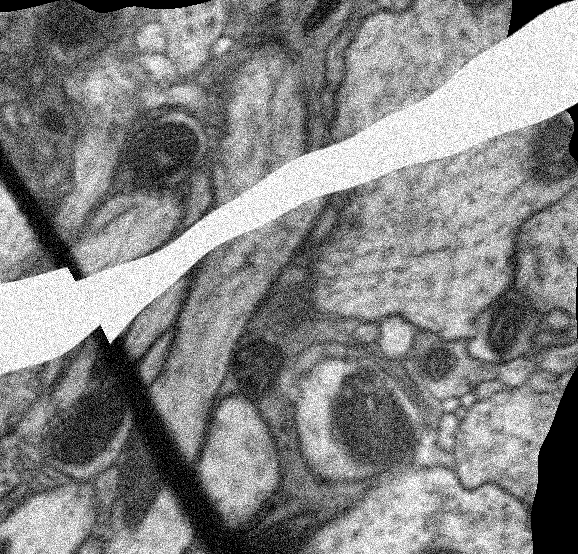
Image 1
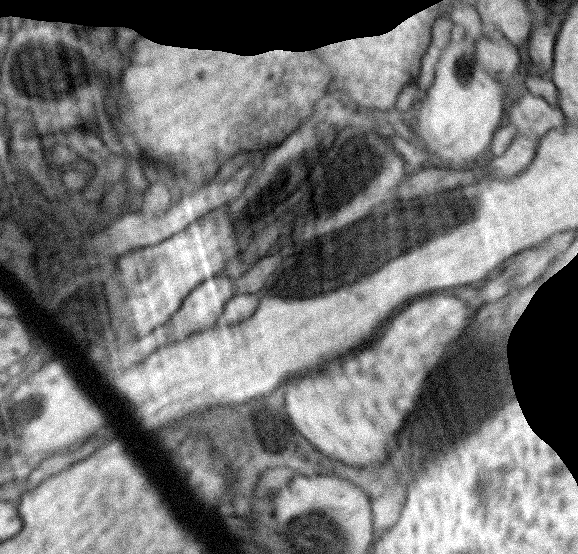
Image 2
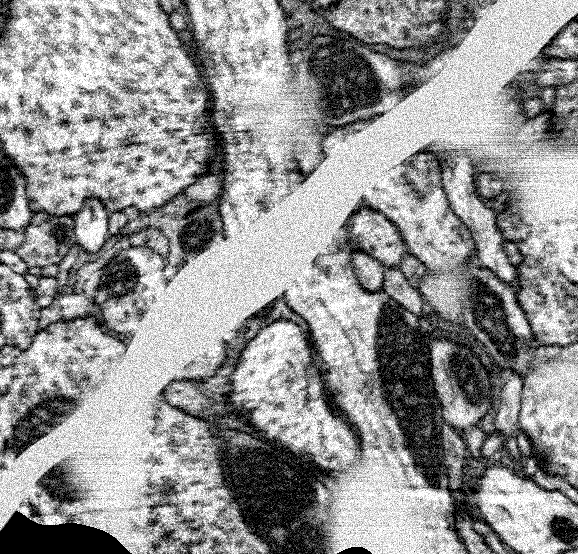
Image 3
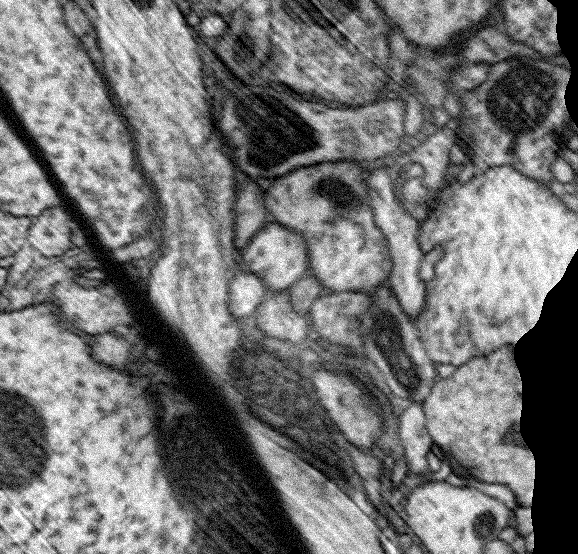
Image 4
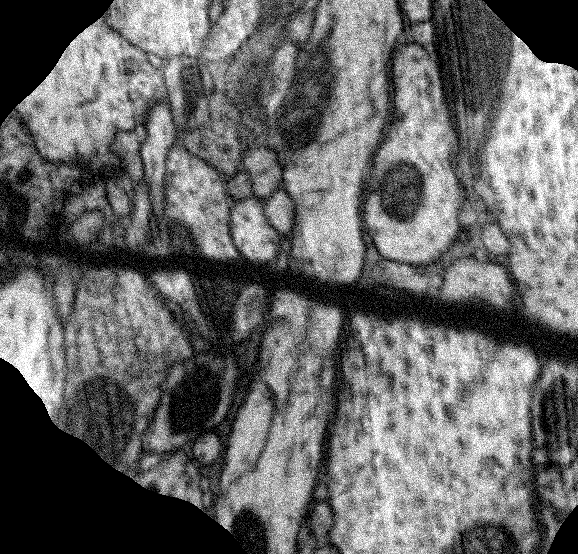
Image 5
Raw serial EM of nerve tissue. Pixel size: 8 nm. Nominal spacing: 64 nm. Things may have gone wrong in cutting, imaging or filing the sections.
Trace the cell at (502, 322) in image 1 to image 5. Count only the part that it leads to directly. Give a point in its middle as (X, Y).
(554, 397)

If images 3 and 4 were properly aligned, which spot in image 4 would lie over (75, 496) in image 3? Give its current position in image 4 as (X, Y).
(7, 484)

